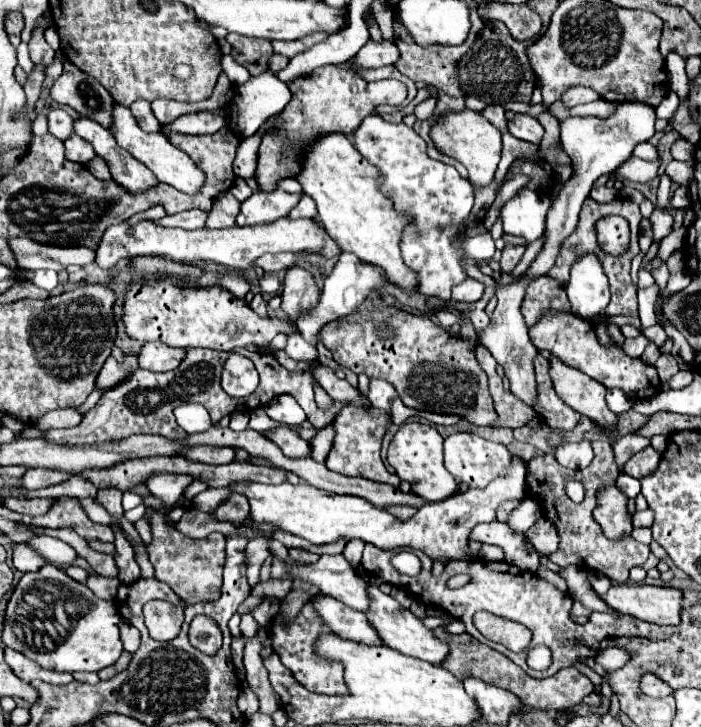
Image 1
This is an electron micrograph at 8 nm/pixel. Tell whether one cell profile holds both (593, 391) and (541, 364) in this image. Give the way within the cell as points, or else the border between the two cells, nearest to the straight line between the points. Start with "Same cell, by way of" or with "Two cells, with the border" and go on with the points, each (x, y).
Two cells, with the border (549, 361), (549, 375), (554, 383), (556, 394), (581, 415)

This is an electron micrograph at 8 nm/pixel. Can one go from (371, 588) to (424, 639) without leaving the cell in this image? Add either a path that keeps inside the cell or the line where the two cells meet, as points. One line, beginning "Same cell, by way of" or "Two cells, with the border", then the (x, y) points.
Same cell, by way of (379, 605), (388, 622)

